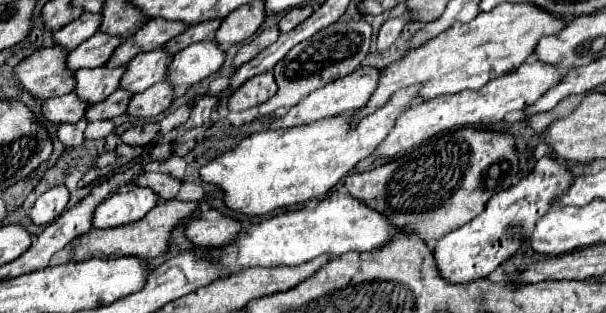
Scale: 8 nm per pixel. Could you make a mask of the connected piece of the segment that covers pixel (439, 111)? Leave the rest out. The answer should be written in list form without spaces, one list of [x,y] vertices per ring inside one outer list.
[[[524,62],[512,74],[504,74],[500,78],[494,78],[488,82],[488,86],[482,86],[480,90],[464,90],[454,96],[440,96],[428,102],[420,102],[404,110],[400,118],[396,118],[396,126],[390,130],[390,134],[384,138],[384,142],[376,148],[372,158],[396,158],[400,152],[420,146],[422,142],[448,132],[448,130],[458,130],[458,128],[470,128],[470,126],[488,126],[502,122],[502,118],[512,112],[512,110],[522,110],[536,102],[548,88],[552,88],[562,74],[554,66],[542,64],[542,62]]]

